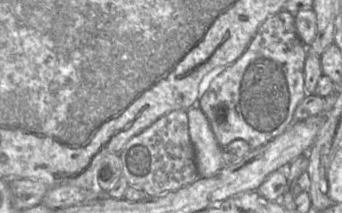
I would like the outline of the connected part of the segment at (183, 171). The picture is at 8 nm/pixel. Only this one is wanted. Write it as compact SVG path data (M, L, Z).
M175 110L160 117L132 137L119 157L122 162L122 175L129 186L144 191L148 197L176 191L199 178L195 149L189 135L187 110Z

